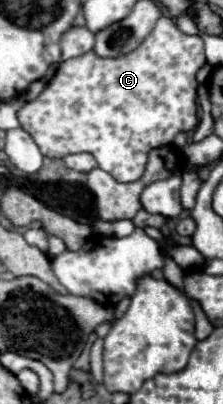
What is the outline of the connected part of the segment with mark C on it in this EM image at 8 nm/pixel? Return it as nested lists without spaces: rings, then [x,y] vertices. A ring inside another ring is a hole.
[[[159,18],[157,24],[155,24],[155,28],[153,28],[153,32],[139,44],[139,48],[135,48],[127,56],[121,56],[121,58],[99,58],[95,52],[87,52],[83,56],[77,56],[77,58],[71,58],[71,60],[63,62],[59,66],[59,70],[55,72],[55,76],[51,78],[51,82],[47,84],[47,88],[43,90],[43,94],[37,100],[27,102],[19,110],[17,118],[19,118],[21,126],[23,126],[23,130],[27,130],[33,136],[33,140],[41,148],[43,156],[65,158],[67,154],[75,154],[75,152],[89,152],[89,154],[95,156],[99,168],[105,170],[105,172],[109,172],[117,182],[135,182],[135,180],[139,180],[143,176],[143,170],[147,166],[147,156],[149,156],[151,148],[159,148],[159,146],[171,144],[177,132],[181,132],[181,130],[189,132],[189,130],[193,130],[197,126],[199,120],[197,120],[197,104],[195,104],[195,100],[197,100],[197,78],[195,78],[195,74],[197,74],[197,70],[203,64],[205,64],[205,54],[203,54],[203,42],[201,42],[201,38],[199,36],[187,36],[187,34],[183,34],[175,26],[175,22],[171,18]]]

